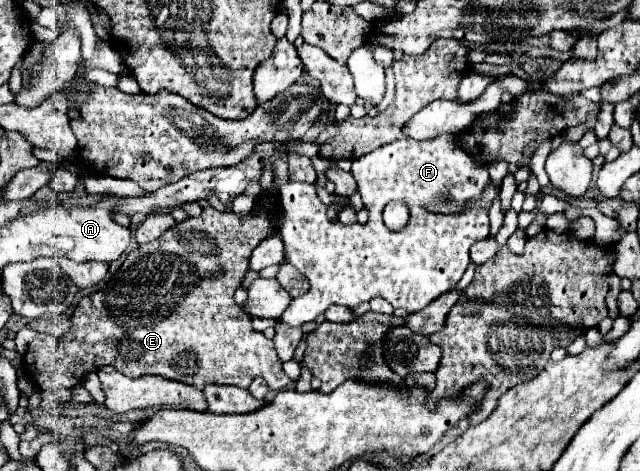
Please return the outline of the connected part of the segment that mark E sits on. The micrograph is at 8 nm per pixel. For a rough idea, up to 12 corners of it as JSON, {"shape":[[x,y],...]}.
{"shape":[[276,197],[134,249],[22,367],[40,409],[88,373],[292,379],[234,303]]}

